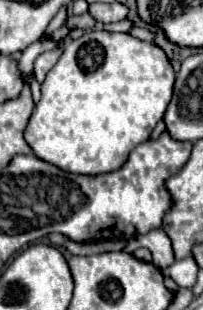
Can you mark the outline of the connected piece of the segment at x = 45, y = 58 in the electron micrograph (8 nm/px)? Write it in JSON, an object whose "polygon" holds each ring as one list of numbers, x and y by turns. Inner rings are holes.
{"polygon":[[54,48,50,52,42,52,36,58,36,62,34,62,34,78,36,78,36,82,40,82,40,84,44,82,46,72,56,64,56,60,60,58,60,54,62,54,62,48]]}

